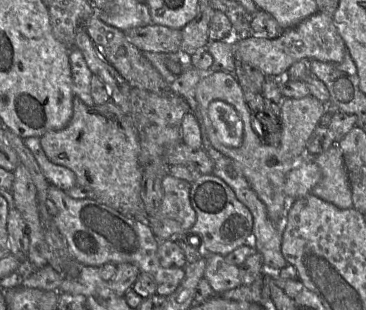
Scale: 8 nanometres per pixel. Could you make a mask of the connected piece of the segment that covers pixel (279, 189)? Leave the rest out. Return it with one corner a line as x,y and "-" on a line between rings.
213,72
197,84
195,99
199,106
210,146
235,161
253,191
265,204
268,216
281,236
294,199
284,192
288,173
306,157
306,144
327,111
327,104
309,95
301,99
284,98
279,107
281,138
277,146
264,142
251,126
251,112
234,74

